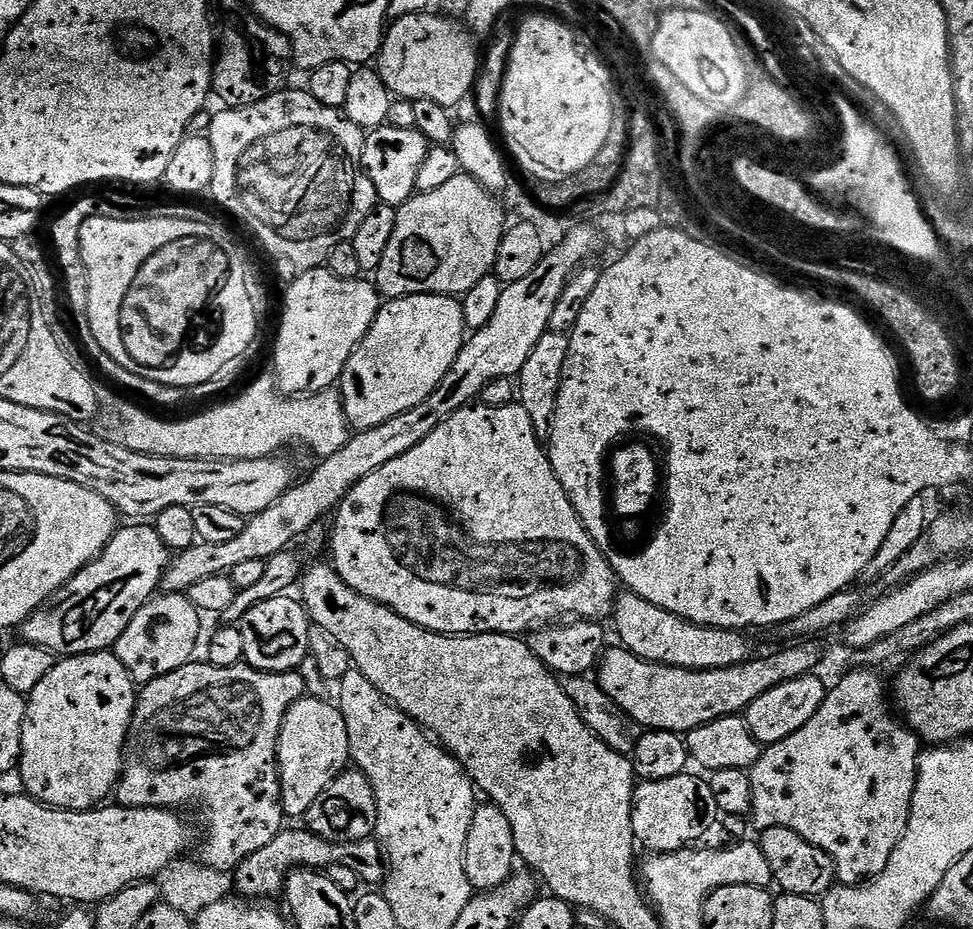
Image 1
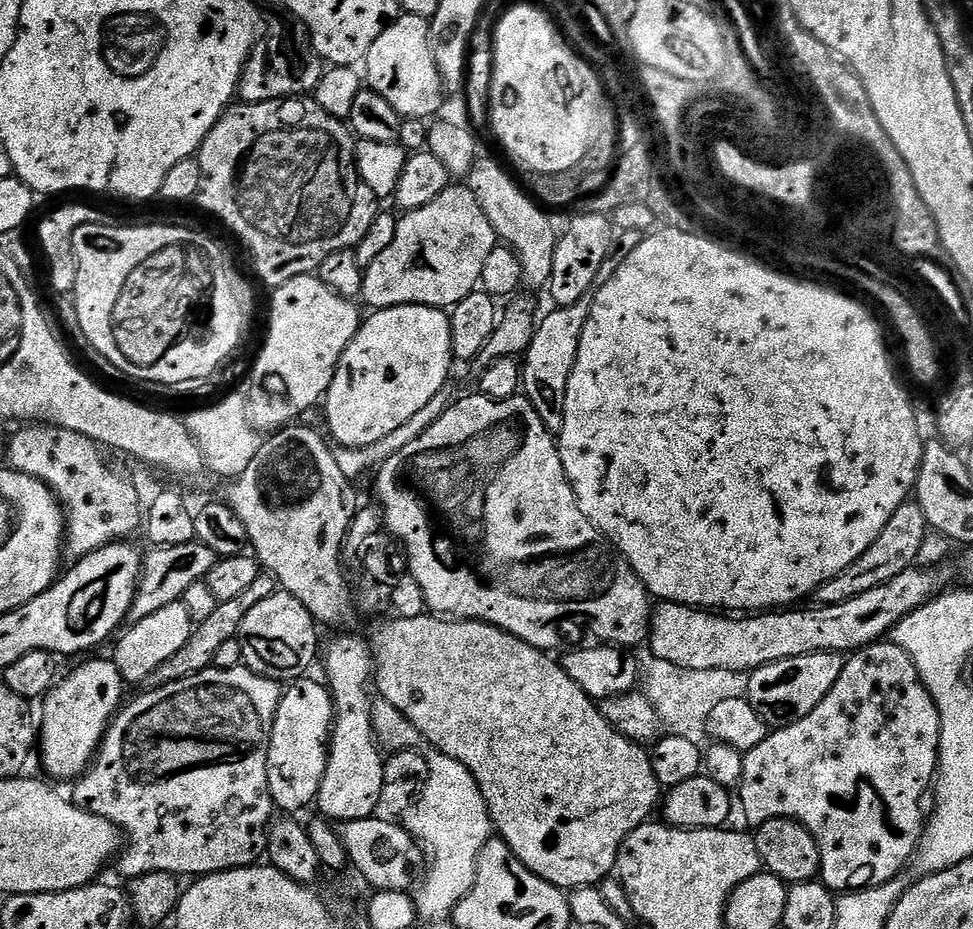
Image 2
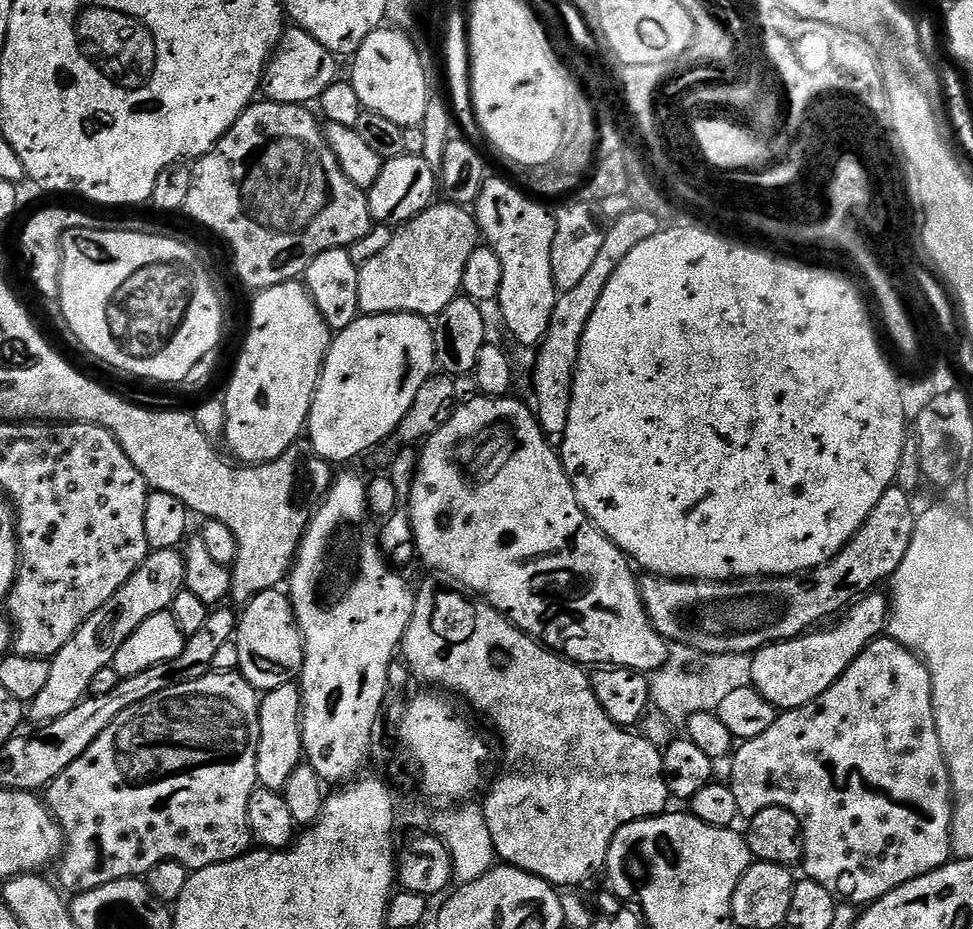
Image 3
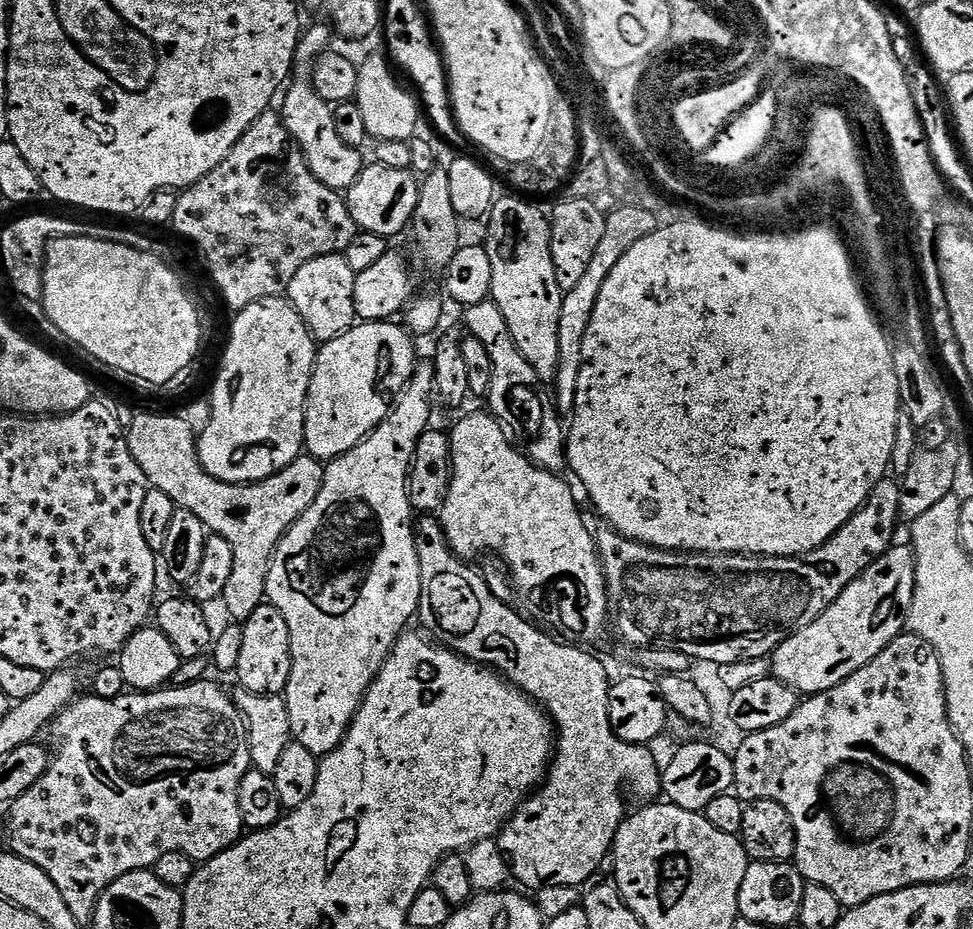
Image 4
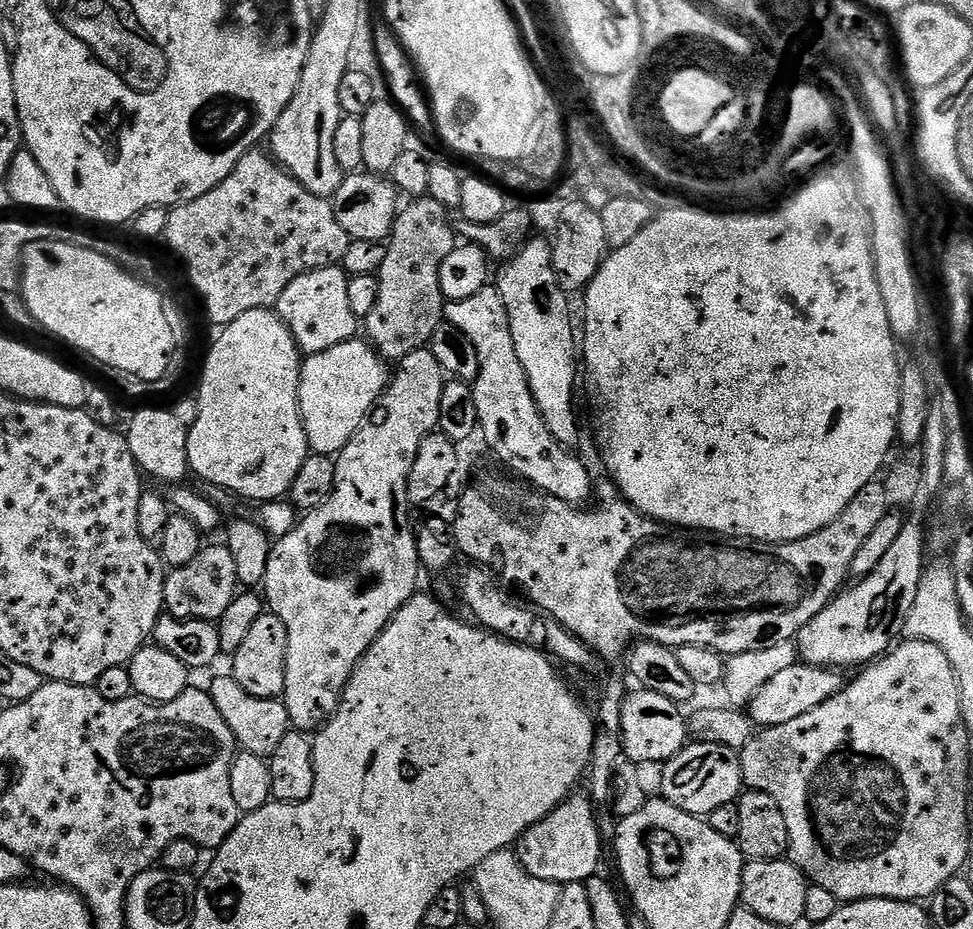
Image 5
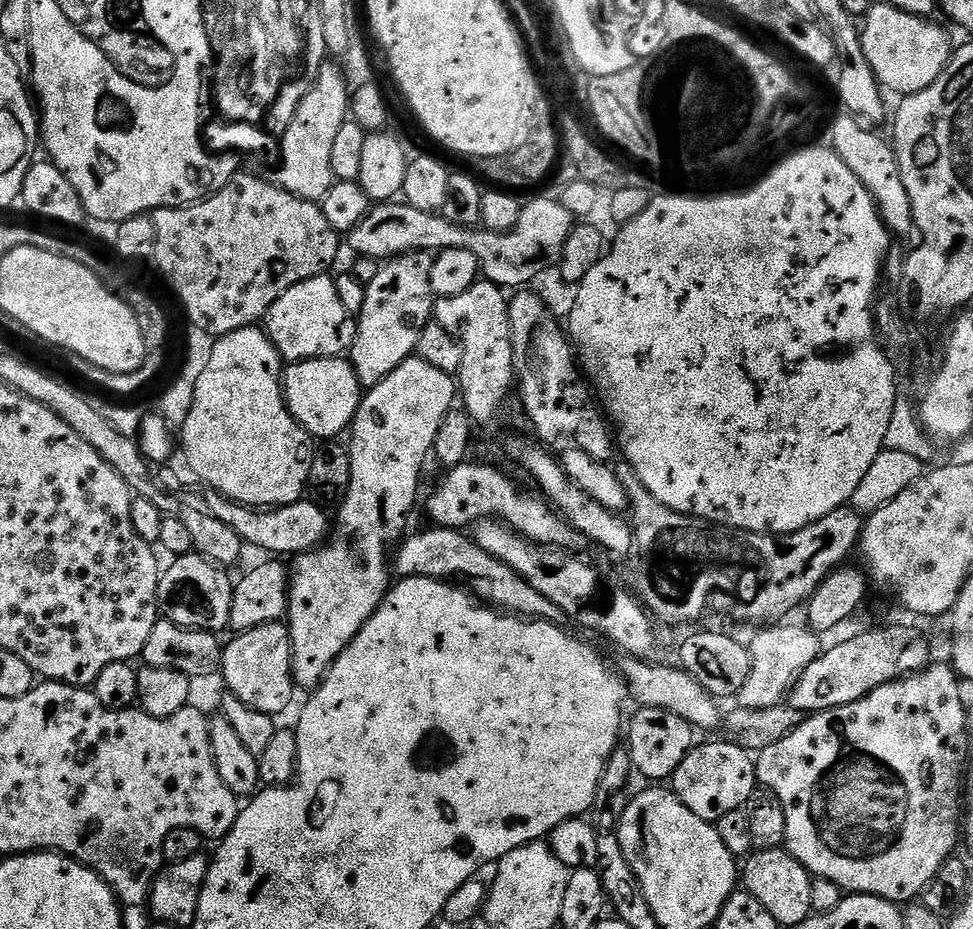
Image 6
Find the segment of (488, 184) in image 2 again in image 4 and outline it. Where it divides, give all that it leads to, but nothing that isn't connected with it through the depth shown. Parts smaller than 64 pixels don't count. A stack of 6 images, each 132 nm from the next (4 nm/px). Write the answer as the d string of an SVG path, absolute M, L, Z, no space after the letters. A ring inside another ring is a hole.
M516 194L501 195L486 217L490 254L490 270L494 270L491 300L506 317L510 338L522 350L522 358L534 366L541 384L555 381L558 370L558 318L564 292L554 278L554 258L550 250L552 226L547 215L535 208L535 203Z

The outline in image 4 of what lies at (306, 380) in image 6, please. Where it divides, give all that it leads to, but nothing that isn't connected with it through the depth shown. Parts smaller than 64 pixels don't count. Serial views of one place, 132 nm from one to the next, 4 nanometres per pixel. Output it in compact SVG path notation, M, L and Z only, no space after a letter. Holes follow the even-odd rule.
M383 320L360 322L346 334L319 345L304 407L304 448L307 455L321 462L335 460L354 450L354 446L363 442L384 421L394 398L408 385L418 363L417 341L407 327L397 324Z

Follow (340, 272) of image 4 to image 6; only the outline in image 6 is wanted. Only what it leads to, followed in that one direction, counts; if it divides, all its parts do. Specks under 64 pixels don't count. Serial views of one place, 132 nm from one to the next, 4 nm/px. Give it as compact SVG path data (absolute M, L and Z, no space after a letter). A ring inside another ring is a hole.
M328 274L315 276L306 282L298 282L298 286L287 288L268 307L262 327L281 357L288 362L340 358L356 340L356 320L353 313L342 306L335 279L331 275L328 277Z

